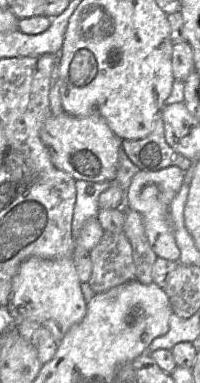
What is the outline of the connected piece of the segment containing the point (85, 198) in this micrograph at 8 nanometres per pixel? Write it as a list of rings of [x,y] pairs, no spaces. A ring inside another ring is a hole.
[[[77,180],[75,183],[76,200],[71,224],[74,240],[87,220],[97,218],[99,196],[112,185],[112,181],[94,183]]]

